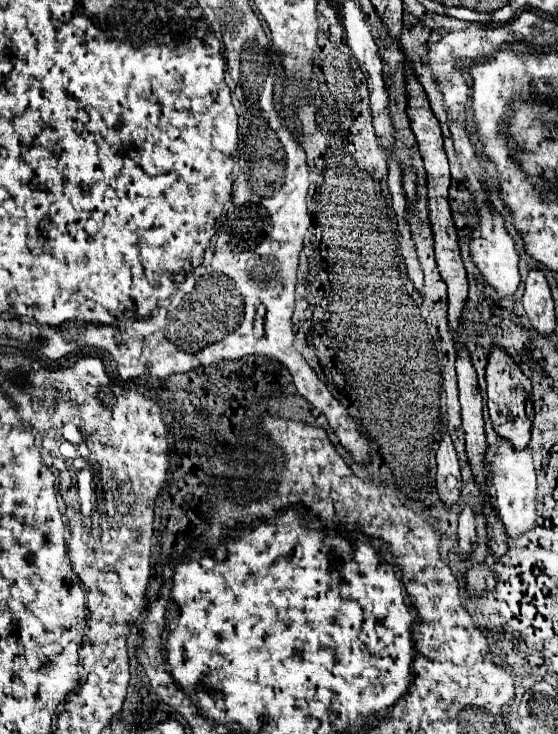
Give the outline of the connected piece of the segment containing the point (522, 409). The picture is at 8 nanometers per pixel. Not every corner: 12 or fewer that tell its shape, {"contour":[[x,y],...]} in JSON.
{"contour":[[491,348],[487,408],[495,432],[525,448],[531,380],[507,350]]}

